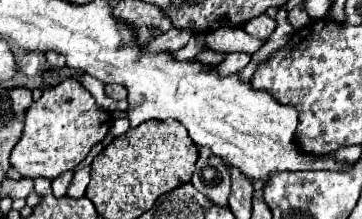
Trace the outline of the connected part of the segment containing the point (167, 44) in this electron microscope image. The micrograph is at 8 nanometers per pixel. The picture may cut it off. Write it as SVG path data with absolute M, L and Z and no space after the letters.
M172 28L156 38L156 42L150 44L150 50L180 50L188 44L188 40L194 36L188 28Z

